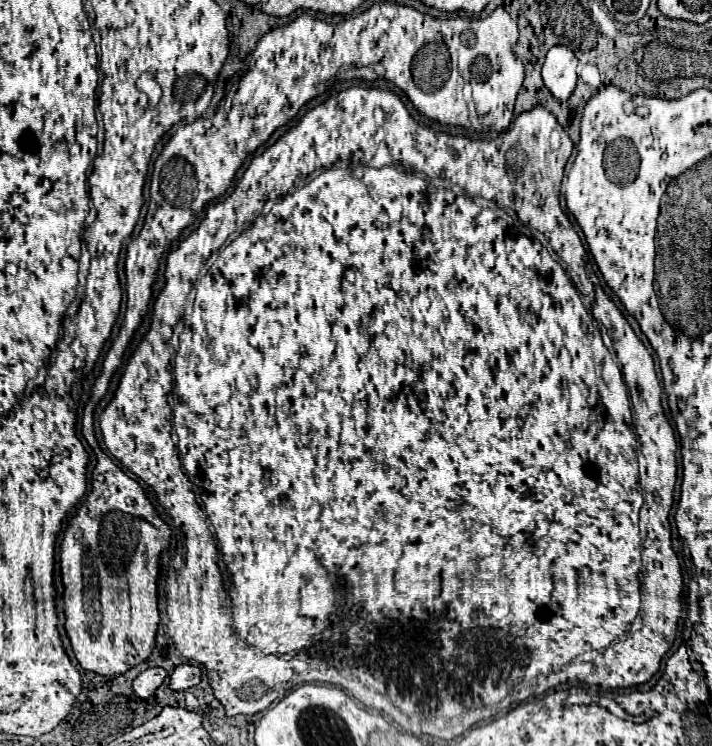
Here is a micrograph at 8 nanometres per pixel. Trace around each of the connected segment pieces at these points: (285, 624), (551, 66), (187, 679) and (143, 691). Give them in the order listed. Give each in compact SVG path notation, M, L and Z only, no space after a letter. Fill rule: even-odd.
M350 87L350 89L346 89L346 91L340 91L340 93L338 93L338 95L336 95L336 97L334 97L334 95L332 95L332 97L330 97L330 99L326 99L326 101L324 101L324 103L322 103L322 105L318 105L318 107L314 107L314 109L310 109L310 111L308 111L308 113L306 113L306 115L304 115L304 117L302 117L302 119L300 119L300 121L298 121L298 125L294 125L294 127L292 127L292 129L290 129L290 131L286 131L286 133L284 133L284 135L282 135L282 137L280 137L280 139L278 139L278 141L276 141L276 143L274 143L274 145L270 145L270 147L268 147L268 149L266 149L266 151L264 151L264 153L262 153L262 155L258 155L258 157L254 157L254 159L252 159L252 163L250 163L250 167L248 167L248 169L246 169L246 173L244 173L244 177L242 177L242 179L240 179L240 183L238 183L238 185L236 185L236 191L234 191L234 193L232 193L232 195L230 195L230 197L228 197L228 199L226 199L226 201L222 201L222 203L220 203L220 205L210 205L210 207L208 207L208 211L206 211L206 217L204 217L204 221L202 221L202 223L200 223L200 227L198 227L198 229L196 229L196 231L194 231L194 233L192 233L192 235L190 235L190 237L188 237L188 239L186 239L186 241L182 241L182 243L180 243L180 247L178 247L178 249L176 249L176 251L172 251L172 253L170 253L170 255L168 255L168 261L166 261L166 287L164 287L164 289L162 289L162 293L160 293L160 295L158 295L158 299L156 299L156 303L154 303L154 315L152 315L152 323L150 323L150 331L148 331L148 333L146 333L146 337L144 337L144 339L142 339L142 343L140 343L140 345L138 345L138 349L136 349L136 351L134 351L134 355L132 355L132 357L130 357L130 361L128 361L128 365L126 365L126 369L124 369L124 375L122 375L122 383L120 383L120 387L118 387L118 391L116 391L116 395L114 395L114 399L112 399L112 401L110 401L110 405L108 405L108 407L106 407L106 411L104 411L104 413L102 413L102 417L100 417L100 427L102 427L102 437L104 437L104 443L106 443L106 447L108 447L108 451L110 451L110 455L112 455L112 457L114 457L114 459L118 459L118 461L120 461L120 463L122 463L122 465L124 465L124 467L126 467L126 469L128 469L128 471L132 471L132 473L134 473L134 475L136 475L136 477L138 477L138 479L142 479L142 481L144 481L144 483L146 483L146 485L148 485L148 487L150 487L150 489L154 489L154 491L156 491L156 495L158 495L158 501L160 501L160 505L162 505L162 507L164 507L164 511L166 511L166 513L168 513L168 515L170 515L170 517L172 517L172 526L173 526L173 529L174 529L174 531L175 531L175 533L176 533L176 537L177 537L177 540L178 540L178 541L179 541L179 540L180 540L180 546L177 546L177 547L176 547L176 552L175 552L175 554L174 554L174 559L172 559L172 561L170 561L170 565L168 565L168 581L166 581L166 597L168 597L168 615L170 615L170 623L168 623L168 635L170 635L170 637L172 637L172 639L174 639L174 645L176 645L176 647L178 647L178 651L180 651L180 653L182 653L182 655L184 655L184 657L188 657L188 659L194 659L194 661L198 661L198 663L202 663L202 665L204 665L204 667L206 667L206 669L208 669L208 679L210 679L210 685L212 685L212 689L214 689L214 695L216 695L216 699L218 699L218 701L220 701L220 703L222 703L222 705L224 705L224 709L226 709L226 715L238 715L238 713L244 713L244 715L254 715L254 713L260 713L260 711L264 711L264 709L268 709L268 707L270 707L270 705L272 705L272 703L274 703L274 701L276 701L276 699L280 699L280 697L284 697L284 695L286 695L286 691L290 691L290 689L292 689L292 687L296 687L296 685L302 685L302 683L334 683L334 685L340 685L340 687L344 687L344 689L346 689L346 691L350 691L350 693L352 693L352 695L354 695L354 697L356 697L356 699L358 699L358 701L360 701L360 703L364 703L364 705L366 705L366 707L372 707L372 709L378 709L378 711L380 711L380 707L384 707L384 713L386 713L386 715L390 715L390 717L392 717L392 719L394 719L394 721L396 721L396 707L402 707L402 709L404 709L404 711L412 711L412 715L416 715L416 719L420 719L420 723L426 723L426 715L428 715L428 713L430 713L430 711L434 711L434 715L432 715L432 717L436 717L436 707L440 707L440 703L444 703L444 699L452 699L452 703L460 703L460 705L464 705L464 707L466 707L466 705L470 705L470 695L472 695L472 697L474 697L474 699L478 699L478 701L484 701L484 703L500 703L500 699L504 699L504 697L506 697L506 695L508 695L508 699L504 699L504 703L500 703L500 711L502 711L502 709L506 709L506 707L510 707L510 705L514 705L514 703L522 703L522 701L526 701L526 699L528 699L528 697L533 697L533 696L532 696L532 695L530 695L530 691L531 691L531 689L534 689L534 695L540 695L540 693L544 693L544 691L546 691L546 689L547 689L547 691L548 691L548 690L549 690L549 689L552 689L552 688L556 688L556 686L557 686L557 685L558 685L558 683L559 683L559 684L562 684L562 683L567 683L567 682L570 682L570 681L572 681L572 679L576 679L576 681L574 681L574 682L576 682L576 683L577 683L577 682L578 682L578 683L580 683L580 684L585 684L585 685L589 685L589 684L587 684L587 683L594 683L594 685L599 685L599 686L601 686L601 687L602 687L602 688L605 688L605 689L618 689L618 688L622 688L622 687L634 687L634 685L642 685L642 683L646 683L646 681L648 681L648 679L650 679L650 677L652 677L652 675L654 675L654 673L656 673L656 671L658 671L658 667L660 667L660 661L662 661L662 657L664 657L664 655L666 655L666 651L668 651L668 649L670 649L670 647L672 647L672 643L674 643L674 637L676 637L676 621L678 621L678 619L680 619L680 613L682 613L682 603L680 603L680 595L682 595L682 575L680 575L680 563L678 563L678 557L676 557L676 553L674 553L674 551L672 551L672 541L670 541L670 521L668 521L668 513L670 513L670 509L672 509L672 495L674 495L674 485L676 485L676 449L678 449L678 447L676 447L676 439L674 439L674 431L672 431L672 427L670 427L670 423L668 423L668 419L666 419L666 415L664 415L664 409L662 409L662 405L660 405L660 395L662 395L662 389L660 389L660 383L658 383L658 377L656 377L656 371L654 371L654 361L652 361L652 355L650 355L650 353L648 353L648 349L646 349L646 347L644 347L644 343L642 343L642 341L640 341L640 339L638 339L638 337L636 337L636 333L634 333L634 331L633 331L633 329L632 329L632 327L630 327L630 325L628 325L628 321L626 321L626 319L624 319L624 315L622 315L622 313L620 313L620 309L618 309L618 307L616 307L616 303L614 303L614 301L612 301L612 299L610 299L610 297L608 297L608 295L606 295L606 293L604 293L604 291L602 291L602 287L600 287L600 281L598 281L598 277L596 277L596 273L594 273L594 271L592 271L592 267L590 267L590 263L588 263L588 261L586 261L586 251L584 251L584 247L582 247L582 241L580 241L580 237L578 237L578 233L576 233L576 231L574 231L574 227L572 227L572 223L570 223L570 219L568 219L568 217L566 217L566 215L564 215L564 211L562 211L562 209L560 209L560 183L562 183L562 173L564 173L564 165L566 165L566 161L568 161L568 157L570 157L570 153L572 153L572 141L570 141L570 137L568 137L568 133L566 133L566 131L564 131L564 129L562 129L562 127L560 127L560 123L558 123L558 121L556 121L556 117L554 117L554 115L552 115L552 113L550 113L550 111L546 111L546 109L544 109L544 107L542 107L542 105L536 105L536 107L534 107L534 109L530 109L530 111L524 111L524 113L520 113L520 115L518 115L518 117L516 117L516 121L514 121L514 123L512 123L512 127L510 127L510 129L506 129L506 131L504 131L504 133L500 133L500 135L498 135L498 137L496 137L496 139L492 139L492 141L474 141L474 139L468 139L468 137L460 137L460 135L446 135L446 133L438 133L438 131L432 131L432 129L428 129L428 127L424 127L424 125L420 125L420 123L416 123L416 121L414 121L414 119L412 119L412 117L410 117L410 113L408 113L408 111L406 111L406 107L404 107L404 103L402 103L402 101L400 101L400 99L398 99L398 97L396 97L396 95L394 95L394 93L392 93L392 91L382 91L382 89L368 89L368 87ZM554 129L558 129L558 145L552 145L552 131L554 131ZM484 171L486 171L486 173L488 173L488 175L492 175L492 177L500 177L500 175L506 175L506 179L504 179L504 183L506 183L506 185L508 185L508 183L512 183L512 185L514 185L514 181L522 181L522 183L524 183L524 185L522 185L522 187L492 187L492 185L498 185L498 183L500 183L500 179L482 179L482 175L484 175ZM530 229L531 229L531 230L532 230L532 231L533 231L533 232L534 232L534 233L535 233L535 231L536 231L536 232L537 232L537 233L538 233L538 232L539 232L539 231L540 231L540 233L544 233L544 234L542 234L542 235L543 235L543 236L544 236L544 238L543 238L543 239L542 239L542 240L540 240L540 239L536 239L536 237L534 237L534 233L532 233L532 231L530 231ZM568 270L572 270L572 271L574 271L574 273L576 273L576 282L575 282L575 281L574 281L574 280L573 280L573 278L572 278L572 277L571 277L571 276L570 276L570 275L569 275L569 274L568 274L568 272L567 272L567 271L568 271ZM586 271L588 271L588 293L592 293L592 291L594 291L594 303L592 303L592 315L594 315L594 317L600 317L600 321L602 321L602 323L604 323L604 327L606 327L606 331L608 331L608 335L610 335L610 339L612 339L612 343L614 343L614 351L616 351L616 357L618 357L618 358L612 358L612 355L610 355L610 351L608 351L608 349L606 349L606 347L604 347L604 343L602 343L602 335L600 335L600 329L598 329L598 327L596 327L596 323L594 323L594 319L592 319L592 315L590 315L590 313L588 313L588 311L586 311L586 307L584 307L584 305L582 305L582 301L580 301L580 297L578 297L578 292L577 292L577 293L576 293L576 291L577 291L577 290L578 290L578 289L577 289L577 288L578 288L578 285L582 285L582 283L581 283L581 280L580 280L580 278L584 278L584 277L583 277L583 274L582 274L582 273L584 273L584 275L585 275L585 278L587 278L587 277L586 277ZM180 322L183 322L183 323L184 323L184 331L182 331L182 332L175 332L175 333L174 333L174 327L176 327L176 325L178 325L178 323L180 323ZM232 429L234 429L234 431L236 431L236 433L240 433L240 435L238 435L238 437L240 437L240 441L236 441L236 443L232 443ZM632 430L634 430L634 431L635 431L635 432L636 432L636 434L637 434L637 436L638 436L638 441L640 441L640 477L639 477L639 483L638 483L638 461L636 461L636 451L638 451L638 443L636 443L636 437L634 437L634 433L632 433ZM240 447L242 447L242 449L246 449L246 453L244 453L244 459L240 459L240 457L238 457L238 455L240 455L240 453L238 453L238 451L240 451ZM195 485L196 485L196 487L198 487L198 489L199 489L199 490L200 490L200 493L202 493L202 496L201 496L201 499L202 499L202 501L203 501L203 503L204 503L204 507L203 507L203 506L200 506L200 505L198 505L198 503L196 503L196 499L197 499L197 494L198 494L198 492L197 492L197 489L196 489L196 487L195 487ZM654 491L658 491L658 493L660 493L660 497L662 497L662 501L660 501L660 503L656 503L656 501L654 501ZM260 535L264 535L264 559L262 559L262 555L260 555ZM229 588L230 588L230 599L232 599L232 613L234 613L234 627L236 627L236 631L238 631L238 635L240 635L240 637L238 637L238 635L236 635L236 633L234 633L234 631L232 631L232 623L230 623L230 619L232 619L232 613L230 613L230 611L228 611L228 601L226 601L226 597L224 597L224 591L229 591ZM294 607L300 607L300 611L304 611L304 615L292 615L292 611L294 611ZM307 648L308 648L308 655L310 655L310 657L314 657L314 659L316 659L316 661L320 661L320 663L324 663L324 665L328 665L328 667L322 667L322 669L318 669L318 667L314 667L314 665L310 665L310 663L306 663L306 661L302 661L302 659L300 659L300 657L296 657L296 655L293 655L293 654L296 654L296 653L299 653L299 652L301 652L301 650L305 650L305 649L307 649ZM590 649L602 649L602 651L598 651L598 655L596 655L596 657L594 657L594 659L590 659L590 661L580 661L580 659L576 659L576 657L578 657L578 655L582 655L582 653L584 653L584 651L590 651Z
M556 45L548 51L546 61L542 65L542 79L556 99L566 101L572 95L578 79L576 65L578 59L572 49L564 45Z
M178 665L170 675L170 687L174 691L184 691L200 683L200 667L196 665Z
M152 667L152 669L146 669L144 673L140 673L136 679L134 679L134 693L140 697L140 699L148 699L164 681L166 677L166 671L160 669L160 667Z

